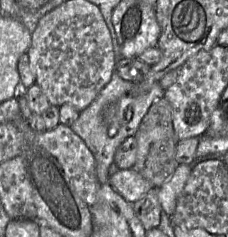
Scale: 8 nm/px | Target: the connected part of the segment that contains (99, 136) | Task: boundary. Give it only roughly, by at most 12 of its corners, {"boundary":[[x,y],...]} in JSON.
{"boundary":[[113,73],[70,128],[95,158],[100,184],[164,90],[144,94]]}

